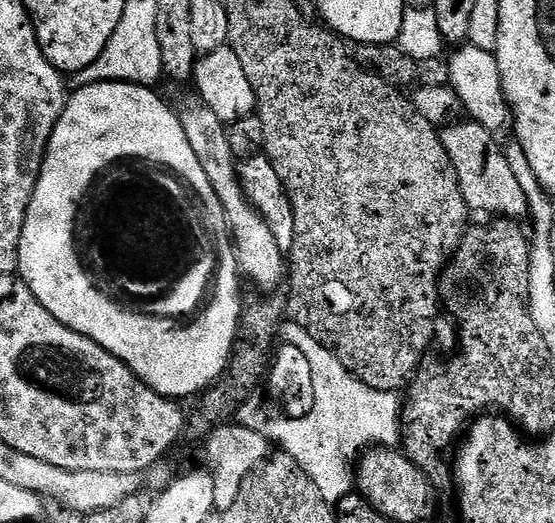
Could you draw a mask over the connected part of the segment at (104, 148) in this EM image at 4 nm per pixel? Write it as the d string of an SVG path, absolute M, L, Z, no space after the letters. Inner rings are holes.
M97 82L91 86L77 87L67 97L60 120L54 125L46 149L46 159L42 162L42 171L24 220L18 249L17 273L36 296L36 300L40 300L40 304L44 304L44 308L48 308L48 312L52 312L56 320L100 344L157 394L175 400L190 397L193 399L213 386L215 380L225 372L226 363L232 357L238 314L230 311L229 304L222 300L191 329L179 332L160 322L142 322L142 318L130 318L130 314L114 310L114 306L110 306L106 298L101 298L94 294L94 290L90 290L90 282L82 278L82 270L78 270L78 262L74 262L74 249L70 246L70 218L74 218L74 202L78 202L82 186L90 182L90 174L94 174L94 170L98 170L102 162L110 162L110 158L118 158L118 154L146 154L146 158L158 158L158 162L167 162L169 166L174 166L174 170L182 170L182 174L186 174L186 178L194 182L194 190L198 190L198 194L206 198L208 205L216 212L221 211L220 199L216 197L216 192L212 192L208 174L201 167L200 160L196 160L196 152L192 152L188 136L184 136L181 117L175 111L173 114L154 92L151 87L137 86L135 82Z

